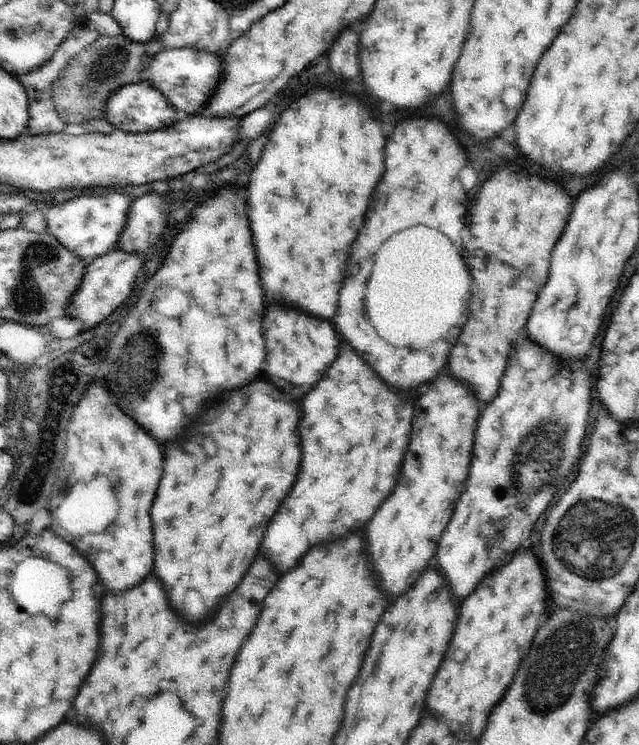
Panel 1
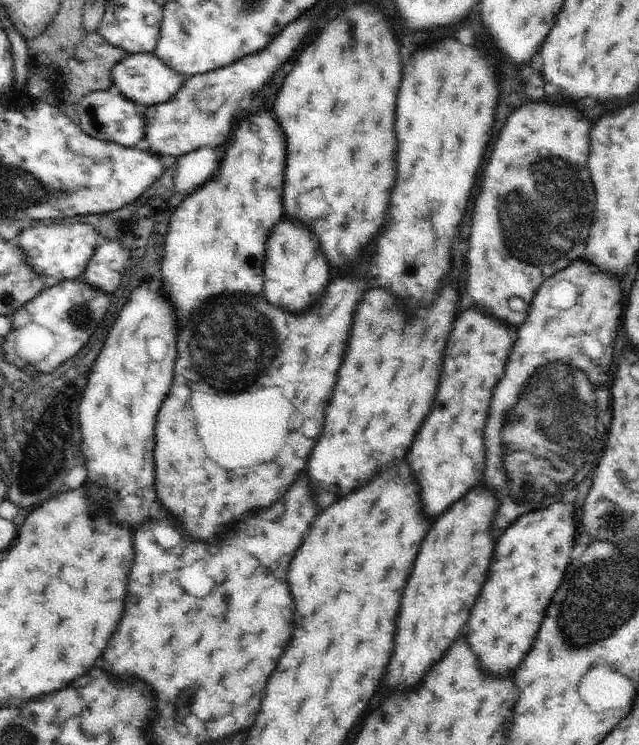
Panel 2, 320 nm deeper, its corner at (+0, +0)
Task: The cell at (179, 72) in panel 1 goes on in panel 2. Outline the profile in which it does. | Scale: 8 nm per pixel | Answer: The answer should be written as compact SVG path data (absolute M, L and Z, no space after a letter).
M134 53L114 65L111 70L112 87L128 100L146 107L166 102L188 78L189 76L178 74L172 67L166 66L154 53Z

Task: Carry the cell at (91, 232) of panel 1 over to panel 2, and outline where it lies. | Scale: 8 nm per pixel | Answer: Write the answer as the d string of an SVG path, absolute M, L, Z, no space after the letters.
M36 224L24 228L10 242L22 251L23 259L37 275L50 277L58 282L78 280L96 252L98 232L89 224L50 224L49 226Z

